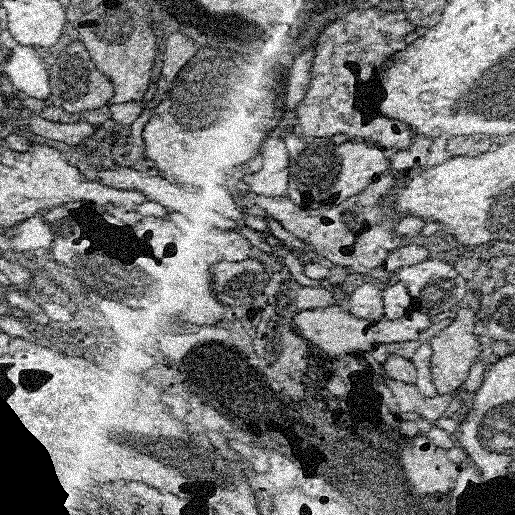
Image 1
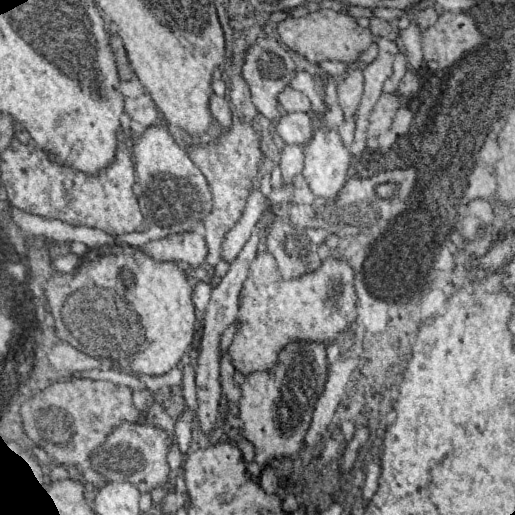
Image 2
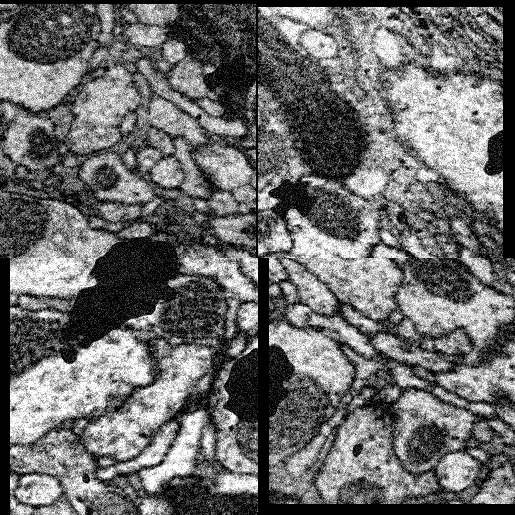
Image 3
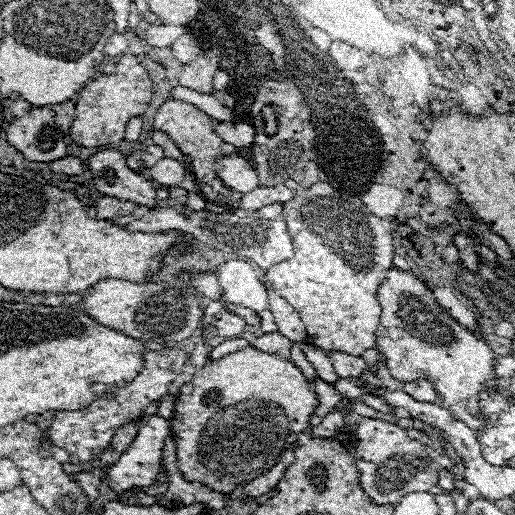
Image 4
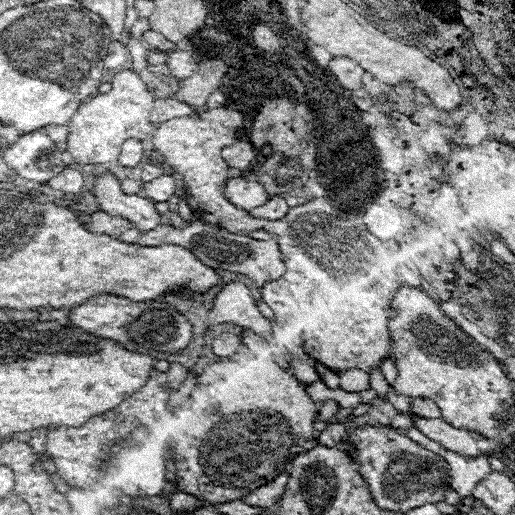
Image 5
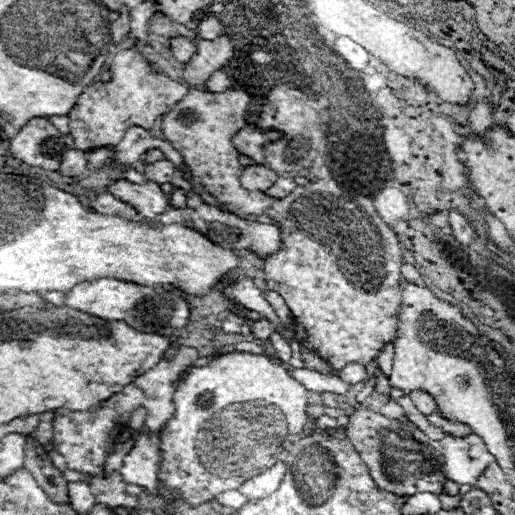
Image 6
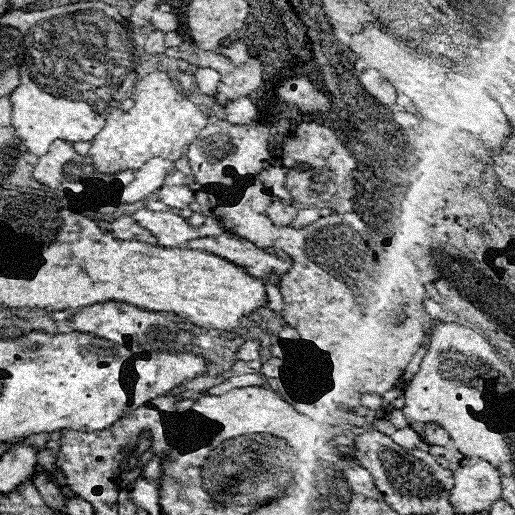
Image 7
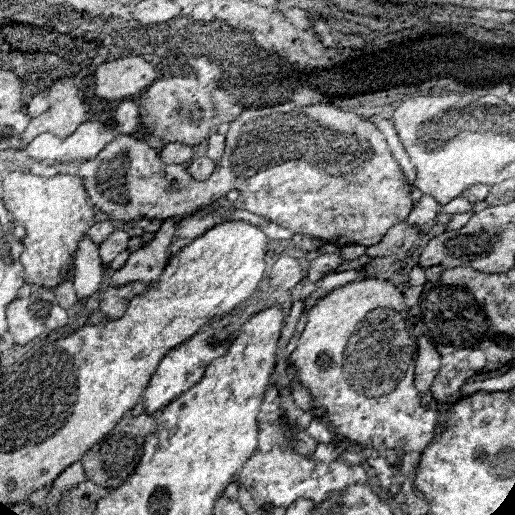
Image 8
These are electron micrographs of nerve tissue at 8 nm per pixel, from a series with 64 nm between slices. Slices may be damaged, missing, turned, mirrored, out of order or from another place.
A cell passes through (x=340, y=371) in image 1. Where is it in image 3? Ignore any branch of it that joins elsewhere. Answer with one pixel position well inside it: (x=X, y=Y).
(x=187, y=76)

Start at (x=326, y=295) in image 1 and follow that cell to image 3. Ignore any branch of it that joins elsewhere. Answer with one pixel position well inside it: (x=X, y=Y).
(x=245, y=193)

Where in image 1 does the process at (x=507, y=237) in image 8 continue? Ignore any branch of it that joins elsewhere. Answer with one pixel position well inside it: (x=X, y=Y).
(x=76, y=87)

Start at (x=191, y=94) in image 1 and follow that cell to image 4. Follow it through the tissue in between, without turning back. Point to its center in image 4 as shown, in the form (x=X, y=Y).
(x=234, y=418)

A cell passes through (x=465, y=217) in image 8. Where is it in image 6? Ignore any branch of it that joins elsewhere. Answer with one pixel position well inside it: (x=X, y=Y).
(x=393, y=410)

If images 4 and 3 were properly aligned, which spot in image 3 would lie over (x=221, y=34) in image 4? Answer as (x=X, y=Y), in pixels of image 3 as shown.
(x=206, y=30)

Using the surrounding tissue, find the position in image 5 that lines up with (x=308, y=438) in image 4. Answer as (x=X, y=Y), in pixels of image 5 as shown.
(x=312, y=449)

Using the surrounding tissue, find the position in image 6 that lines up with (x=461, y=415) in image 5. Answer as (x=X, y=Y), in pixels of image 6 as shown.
(x=457, y=403)

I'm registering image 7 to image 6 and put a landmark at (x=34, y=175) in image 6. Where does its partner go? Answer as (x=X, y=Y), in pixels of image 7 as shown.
(x=54, y=195)

